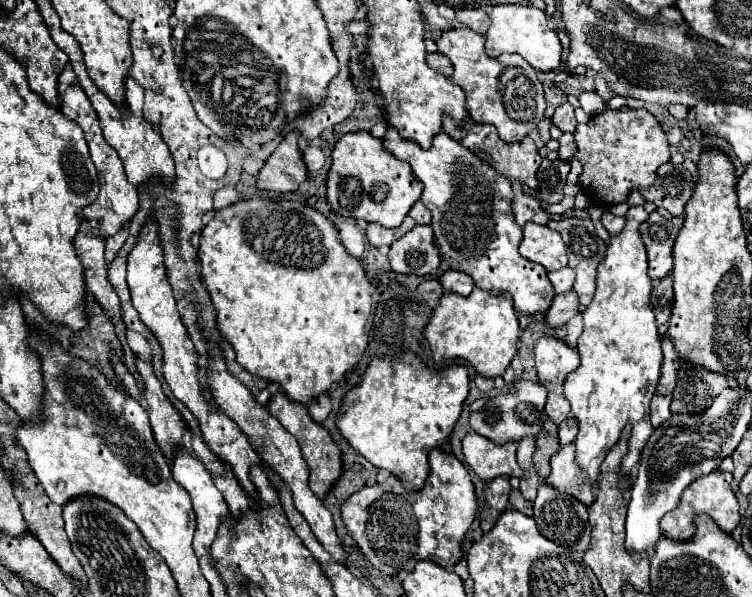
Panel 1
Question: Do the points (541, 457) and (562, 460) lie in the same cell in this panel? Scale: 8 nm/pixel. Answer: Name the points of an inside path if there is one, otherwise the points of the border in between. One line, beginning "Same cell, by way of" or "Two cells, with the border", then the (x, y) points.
Two cells, with the border (543, 479), (547, 478), (550, 475), (551, 457), (555, 455), (557, 451), (559, 451), (560, 447)

